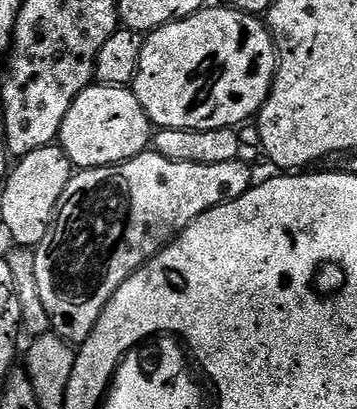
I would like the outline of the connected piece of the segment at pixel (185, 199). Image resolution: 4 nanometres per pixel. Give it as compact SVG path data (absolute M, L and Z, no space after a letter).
M145 150L138 153L134 158L123 160L121 164L111 164L108 168L86 168L77 171L66 186L64 199L57 211L52 231L34 249L36 254L34 271L38 274L38 290L42 294L46 314L50 314L51 331L73 346L79 346L84 343L86 338L90 338L90 334L94 330L106 302L110 302L110 298L114 298L118 286L122 286L122 282L126 282L126 278L130 278L139 268L143 268L148 261L153 260L167 244L176 239L179 232L186 230L186 226L190 226L190 222L194 222L194 218L198 218L214 206L226 203L227 200L242 198L242 194L246 194L249 188L253 187L252 168L244 163L243 159L239 159L230 162L218 162L215 166L202 166L198 162L174 162L170 158L162 158L162 154L158 154L155 150Z

